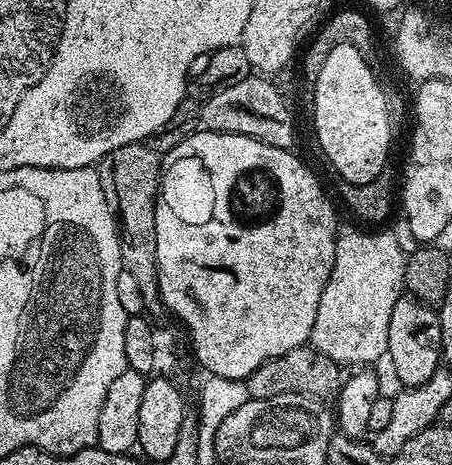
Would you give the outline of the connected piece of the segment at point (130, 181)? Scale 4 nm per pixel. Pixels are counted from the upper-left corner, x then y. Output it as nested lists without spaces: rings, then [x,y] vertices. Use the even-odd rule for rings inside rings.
[[[145,142],[123,144],[123,148],[115,148],[107,157],[102,158],[96,167],[99,184],[103,184],[103,196],[107,196],[107,204],[111,208],[113,218],[117,222],[117,235],[121,241],[121,265],[139,284],[139,292],[143,295],[143,304],[150,315],[166,313],[161,302],[161,289],[157,279],[157,245],[155,244],[155,208],[157,196],[161,189],[162,155],[151,152]]]

